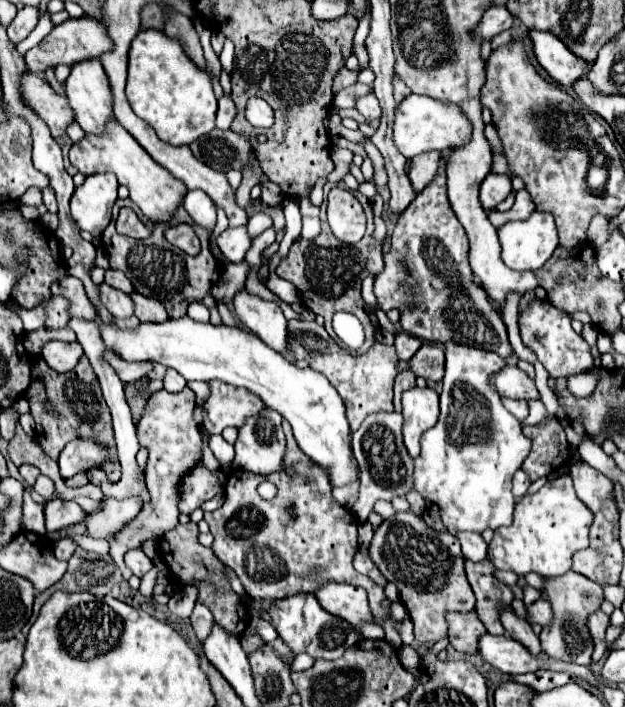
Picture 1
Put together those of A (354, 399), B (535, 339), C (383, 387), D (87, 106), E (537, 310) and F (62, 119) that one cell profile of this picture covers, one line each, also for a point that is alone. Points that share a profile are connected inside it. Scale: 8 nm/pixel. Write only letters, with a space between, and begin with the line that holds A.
A C
B E
D
F

